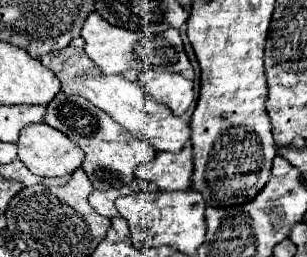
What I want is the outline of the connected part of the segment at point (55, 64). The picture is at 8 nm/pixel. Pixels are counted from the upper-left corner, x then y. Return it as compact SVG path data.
M65 47L65 49L61 49L61 53L49 53L49 55L41 57L39 61L59 77L63 93L81 95L81 97L89 99L95 107L103 109L119 125L123 125L131 135L147 141L155 151L177 153L183 149L183 145L187 141L187 123L179 117L173 117L173 113L169 113L169 109L161 109L161 105L157 105L155 101L145 97L145 93L141 93L141 89L137 89L137 83L131 83L121 75L111 75L111 77L103 75L97 69L97 65L93 65L93 61L85 55L83 49Z

